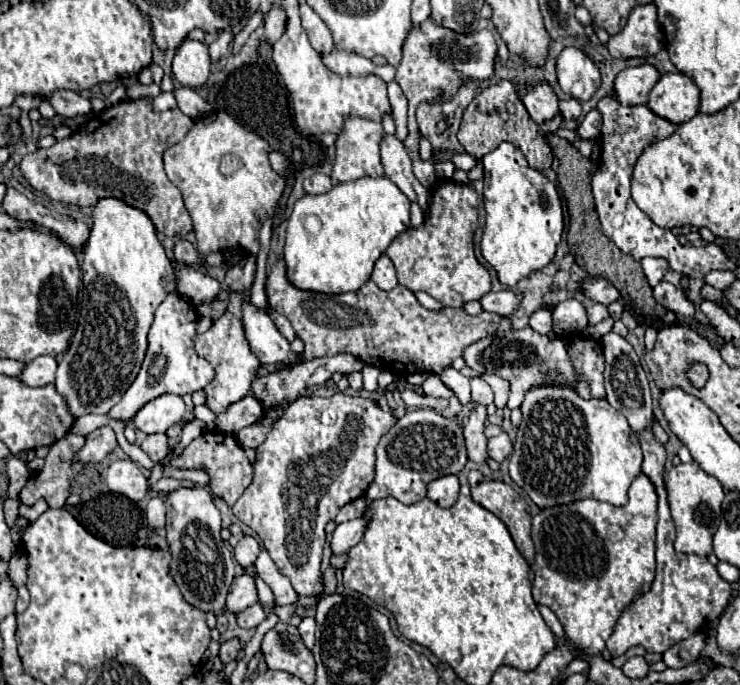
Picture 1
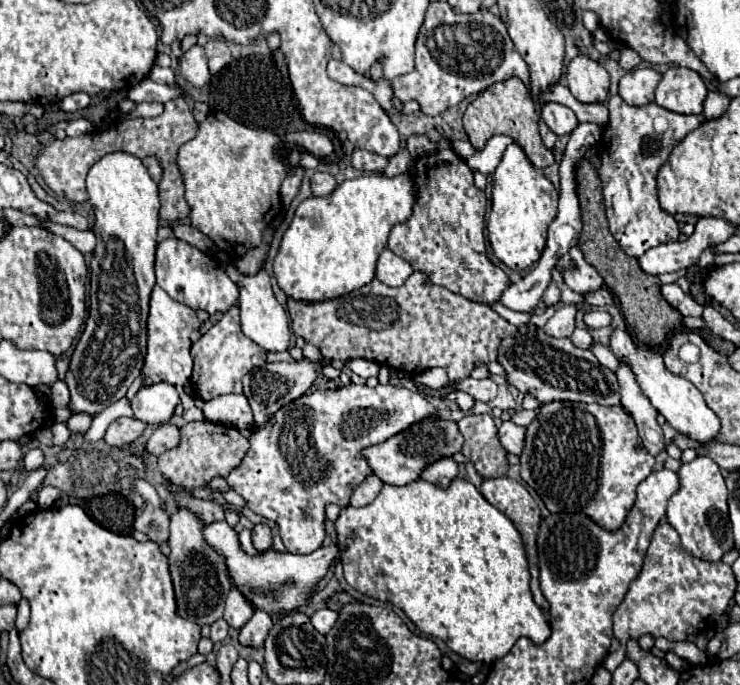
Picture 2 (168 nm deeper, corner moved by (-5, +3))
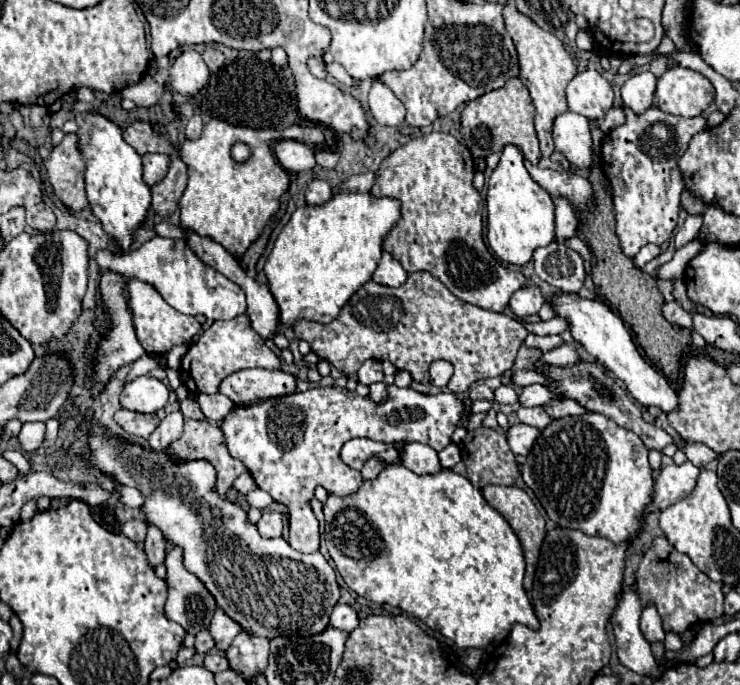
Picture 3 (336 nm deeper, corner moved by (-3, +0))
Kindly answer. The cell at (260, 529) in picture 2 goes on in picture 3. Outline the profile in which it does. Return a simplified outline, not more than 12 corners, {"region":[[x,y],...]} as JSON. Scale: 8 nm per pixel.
{"region":[[278,510],[264,512],[256,524],[264,538],[280,536],[284,518]]}

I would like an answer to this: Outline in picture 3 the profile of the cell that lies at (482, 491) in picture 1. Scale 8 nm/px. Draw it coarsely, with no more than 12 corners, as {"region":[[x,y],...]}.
{"region":[[486,486],[486,502],[524,548],[524,588],[532,588],[546,522],[516,486]]}

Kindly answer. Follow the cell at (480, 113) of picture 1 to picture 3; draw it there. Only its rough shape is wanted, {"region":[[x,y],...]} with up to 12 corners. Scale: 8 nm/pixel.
{"region":[[520,78],[466,104],[474,158],[514,144],[540,162],[534,106]]}

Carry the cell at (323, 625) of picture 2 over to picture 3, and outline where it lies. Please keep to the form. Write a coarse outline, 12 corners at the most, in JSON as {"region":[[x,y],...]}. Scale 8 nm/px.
{"region":[[338,604],[330,616],[334,628],[352,632],[358,614],[350,604]]}

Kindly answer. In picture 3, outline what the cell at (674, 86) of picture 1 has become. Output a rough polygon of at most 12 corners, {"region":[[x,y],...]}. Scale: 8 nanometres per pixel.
{"region":[[674,66],[658,78],[658,108],[694,118],[712,104],[700,72]]}

